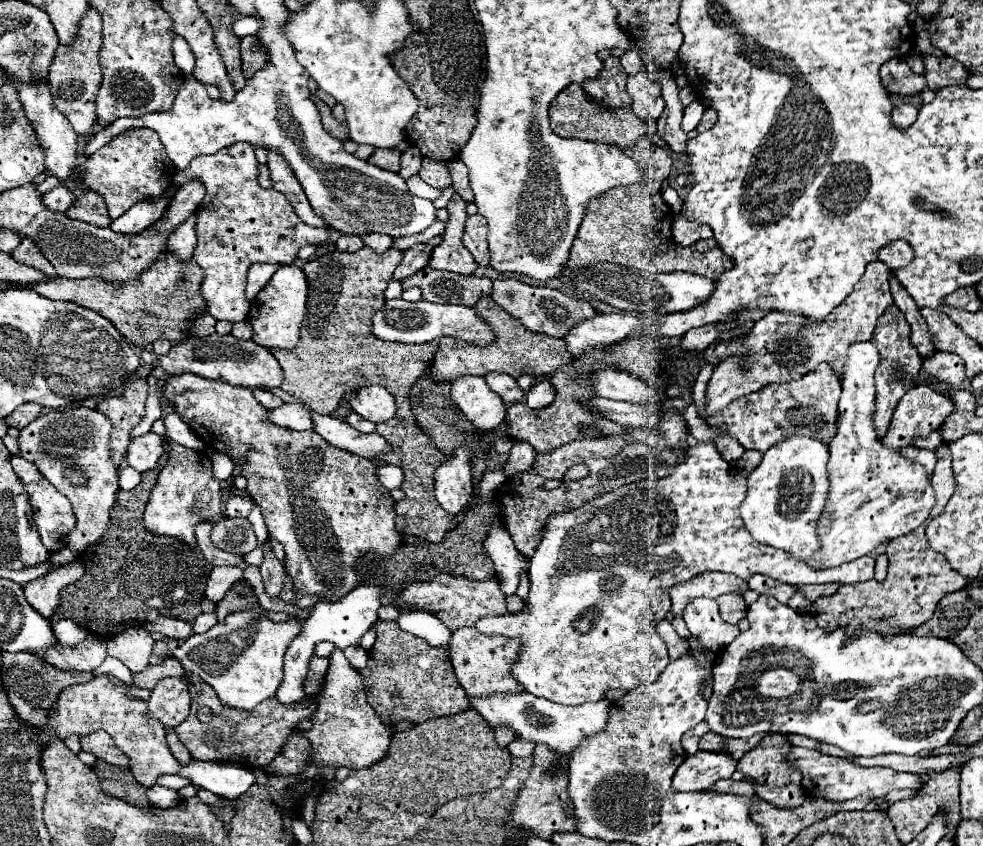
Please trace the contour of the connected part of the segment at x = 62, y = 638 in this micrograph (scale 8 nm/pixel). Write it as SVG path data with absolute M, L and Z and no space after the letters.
M58 621L58 623L52 623L52 631L54 631L56 639L64 647L76 647L78 639L84 639L86 637L86 631L80 625L76 625L74 621Z

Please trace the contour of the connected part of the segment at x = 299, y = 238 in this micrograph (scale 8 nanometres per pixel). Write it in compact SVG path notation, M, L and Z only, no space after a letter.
M246 141L212 155L198 155L184 171L174 173L174 185L178 187L192 179L200 179L206 187L204 201L196 211L198 243L196 257L192 257L204 269L200 293L214 319L244 321L250 309L250 301L244 295L248 267L252 263L290 265L302 247L324 245L330 239L330 229L302 223L280 191L258 185L258 159L254 147Z

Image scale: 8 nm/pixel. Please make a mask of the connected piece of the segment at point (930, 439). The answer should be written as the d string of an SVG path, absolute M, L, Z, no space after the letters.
M934 431L932 435L928 435L926 439L916 439L914 441L916 447L922 447L922 449L938 449L942 445L942 435L938 431Z

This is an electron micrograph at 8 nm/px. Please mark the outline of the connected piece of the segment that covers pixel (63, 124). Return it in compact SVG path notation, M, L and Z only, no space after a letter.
M42 83L40 87L28 87L28 85L22 87L20 89L20 101L22 101L22 107L26 111L28 121L32 123L32 127L38 135L40 147L42 147L44 157L46 157L48 173L56 175L60 181L72 181L76 175L76 167L78 167L78 151L76 151L76 139L78 137L72 131L68 119L54 107L46 83Z

